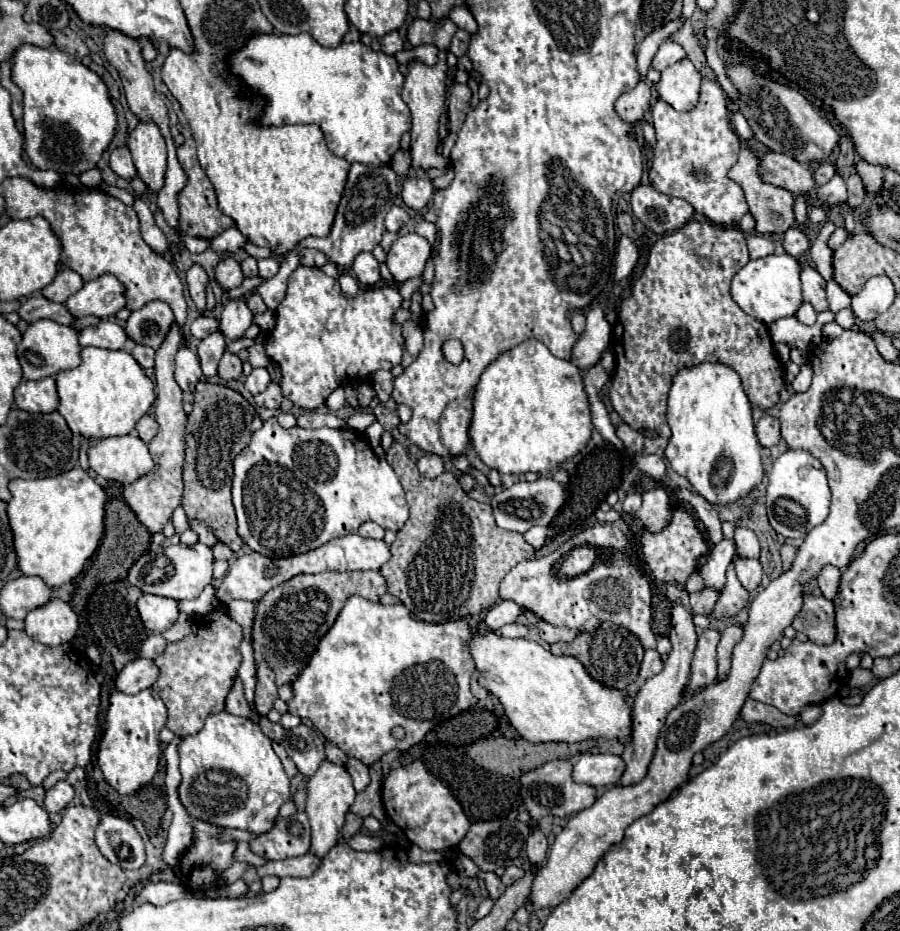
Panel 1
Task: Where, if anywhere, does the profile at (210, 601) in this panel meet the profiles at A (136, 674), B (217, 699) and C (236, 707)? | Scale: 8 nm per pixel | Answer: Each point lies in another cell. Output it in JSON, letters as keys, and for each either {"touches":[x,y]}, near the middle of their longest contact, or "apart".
{"A":"apart","B":{"touches":[211,610]},"C":"apart"}

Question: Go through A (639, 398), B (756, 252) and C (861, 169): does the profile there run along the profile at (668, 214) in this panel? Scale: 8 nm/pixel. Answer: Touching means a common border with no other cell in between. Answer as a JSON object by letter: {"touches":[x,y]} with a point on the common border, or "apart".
{"A":{"touches":[679,228]},"B":"apart","C":"apart"}

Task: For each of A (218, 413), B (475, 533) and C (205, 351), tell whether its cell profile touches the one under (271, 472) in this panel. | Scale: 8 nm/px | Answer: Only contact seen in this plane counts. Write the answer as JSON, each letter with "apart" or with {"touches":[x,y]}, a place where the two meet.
{"A":{"touches":[231,486]},"B":{"touches":[403,491]},"C":"apart"}

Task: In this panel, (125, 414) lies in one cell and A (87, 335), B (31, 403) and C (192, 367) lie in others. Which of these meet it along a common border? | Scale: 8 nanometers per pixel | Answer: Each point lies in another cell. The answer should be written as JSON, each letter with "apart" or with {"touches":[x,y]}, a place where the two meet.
{"A":{"touches":[105,348]},"B":{"touches":[57,393]},"C":"apart"}

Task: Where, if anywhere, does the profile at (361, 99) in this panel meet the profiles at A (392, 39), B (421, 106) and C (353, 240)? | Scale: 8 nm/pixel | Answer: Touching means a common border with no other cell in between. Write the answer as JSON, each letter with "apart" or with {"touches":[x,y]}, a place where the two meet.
{"A":{"touches":[386,53]},"B":{"touches":[406,104]},"C":{"touches":[370,165]}}

